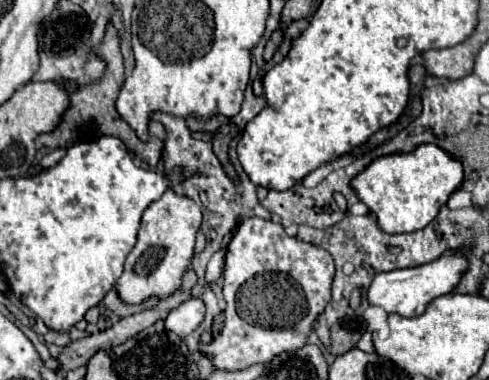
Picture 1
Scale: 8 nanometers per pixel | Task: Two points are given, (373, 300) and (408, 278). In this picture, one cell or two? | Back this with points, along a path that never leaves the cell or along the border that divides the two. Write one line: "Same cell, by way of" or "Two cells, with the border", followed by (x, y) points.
Same cell, by way of (377, 301), (403, 289)

